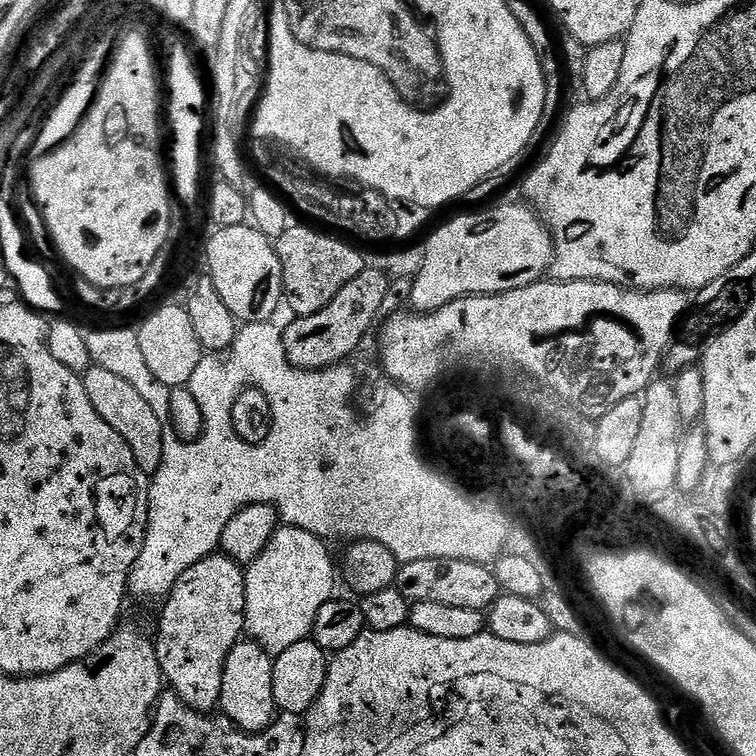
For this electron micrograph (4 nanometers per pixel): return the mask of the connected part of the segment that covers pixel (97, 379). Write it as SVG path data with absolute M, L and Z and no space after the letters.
M92 365L83 373L82 379L86 386L86 394L95 412L111 429L113 429L134 454L135 462L146 474L153 473L161 460L162 444L159 423L152 416L154 409L136 386L110 370Z

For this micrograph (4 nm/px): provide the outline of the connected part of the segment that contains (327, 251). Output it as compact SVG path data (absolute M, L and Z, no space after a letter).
M290 226L286 230L286 234L282 234L274 243L282 266L286 308L292 311L293 317L309 316L322 310L322 306L329 304L334 298L334 294L338 294L338 290L342 290L342 286L346 286L346 282L350 282L350 278L357 276L366 267L366 261L350 245L343 244L342 241L335 240L334 237L327 236L324 232L315 232L312 228Z

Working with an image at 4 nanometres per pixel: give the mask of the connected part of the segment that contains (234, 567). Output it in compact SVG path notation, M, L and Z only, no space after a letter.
M223 554L202 558L178 578L163 601L160 629L154 635L156 657L165 685L175 692L190 710L212 714L220 707L222 674L226 658L235 644L241 643L246 610L245 569L237 560Z

